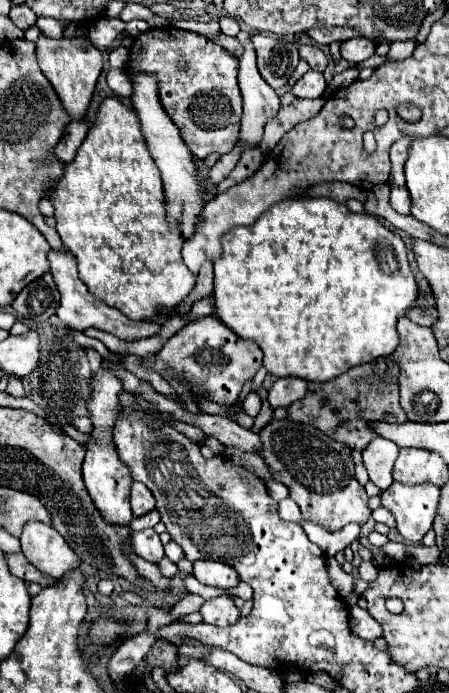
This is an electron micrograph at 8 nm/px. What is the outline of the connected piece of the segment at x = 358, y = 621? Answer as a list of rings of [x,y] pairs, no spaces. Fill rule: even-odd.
[[[360,606],[350,608],[350,630],[364,640],[374,640],[382,636],[380,624],[368,614],[368,610],[362,610]]]

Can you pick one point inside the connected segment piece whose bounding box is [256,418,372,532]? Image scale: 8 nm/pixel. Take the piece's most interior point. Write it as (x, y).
(319, 472)

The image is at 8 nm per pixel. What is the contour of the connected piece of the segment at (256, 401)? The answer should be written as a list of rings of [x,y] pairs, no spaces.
[[[250,392],[246,396],[246,400],[242,402],[242,408],[246,410],[246,414],[250,414],[254,418],[260,412],[260,396],[256,392]]]

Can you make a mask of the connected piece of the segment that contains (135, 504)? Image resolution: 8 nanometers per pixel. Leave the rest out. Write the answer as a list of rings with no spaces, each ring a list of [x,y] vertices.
[[[142,482],[130,484],[130,506],[132,506],[134,516],[142,516],[154,510],[154,496]]]

